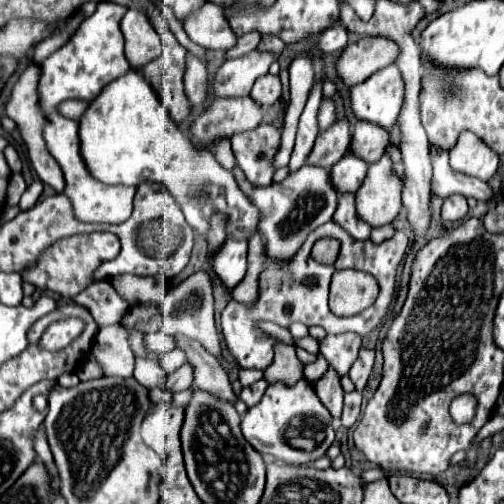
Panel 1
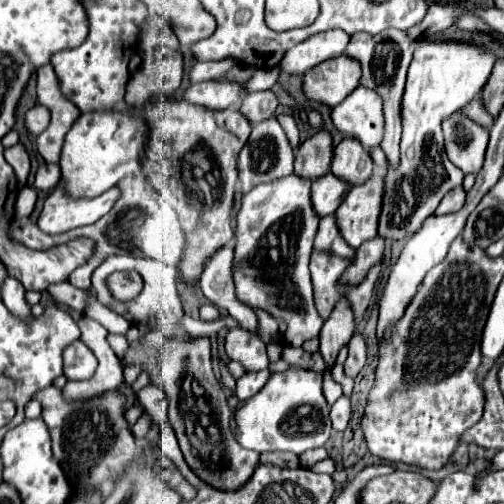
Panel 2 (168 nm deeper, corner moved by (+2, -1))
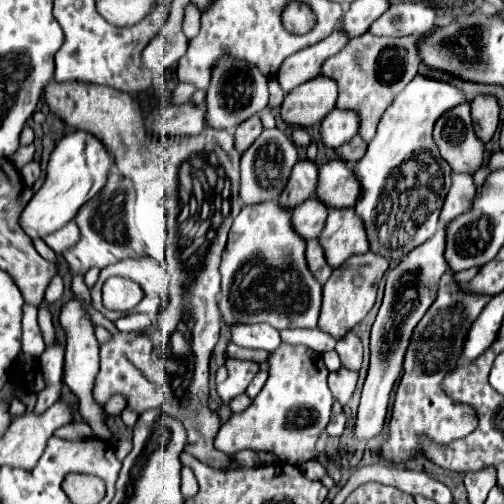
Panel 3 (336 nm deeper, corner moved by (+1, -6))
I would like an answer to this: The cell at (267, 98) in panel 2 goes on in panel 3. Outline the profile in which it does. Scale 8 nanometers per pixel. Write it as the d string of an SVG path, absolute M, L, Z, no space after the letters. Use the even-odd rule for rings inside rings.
M255 114L253 118L245 120L237 130L235 130L235 148L239 154L245 152L245 148L249 148L249 144L253 144L253 140L261 134L261 120Z

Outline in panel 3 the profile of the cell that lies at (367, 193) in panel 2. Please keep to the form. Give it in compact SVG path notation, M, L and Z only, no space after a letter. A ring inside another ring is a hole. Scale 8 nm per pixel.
M353 208L329 210L325 228L319 234L319 244L329 266L339 268L349 256L369 252L369 242L361 218Z

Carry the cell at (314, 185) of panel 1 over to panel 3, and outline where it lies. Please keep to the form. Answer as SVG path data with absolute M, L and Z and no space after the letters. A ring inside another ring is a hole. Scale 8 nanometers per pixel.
M275 200L255 206L243 206L241 214L235 218L227 248L221 262L221 294L219 312L221 322L233 324L257 324L265 322L277 330L283 328L317 328L317 318L321 310L321 286L313 278L305 262L305 240L301 240L291 228L291 212L281 208Z

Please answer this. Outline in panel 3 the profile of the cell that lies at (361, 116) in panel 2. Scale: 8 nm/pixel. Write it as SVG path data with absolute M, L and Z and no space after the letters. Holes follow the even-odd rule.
M331 110L321 126L319 126L319 136L321 142L327 148L339 148L341 144L349 142L359 130L359 116L349 110Z

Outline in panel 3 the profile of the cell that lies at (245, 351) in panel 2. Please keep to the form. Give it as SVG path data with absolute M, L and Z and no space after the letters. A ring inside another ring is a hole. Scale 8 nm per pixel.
M229 358L225 362L225 368L227 368L229 376L227 376L225 382L217 384L217 394L221 396L223 402L231 402L235 396L245 394L245 388L253 380L253 376L259 372L259 364L257 362Z

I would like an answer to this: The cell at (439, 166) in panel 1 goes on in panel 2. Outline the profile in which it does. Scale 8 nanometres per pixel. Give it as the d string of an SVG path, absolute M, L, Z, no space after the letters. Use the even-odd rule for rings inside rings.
M426 41L424 47L414 51L414 59L408 69L406 91L402 97L402 163L398 169L388 167L384 207L378 227L380 237L398 241L410 233L416 233L424 219L436 211L442 197L452 187L462 185L464 173L454 167L444 153L442 121L446 115L452 115L456 109L462 109L466 103L470 103L484 89L496 59L498 57L490 47L464 41ZM404 181L408 181L414 191L414 205L404 207L406 211L402 211L402 201L406 199L400 199L400 183Z

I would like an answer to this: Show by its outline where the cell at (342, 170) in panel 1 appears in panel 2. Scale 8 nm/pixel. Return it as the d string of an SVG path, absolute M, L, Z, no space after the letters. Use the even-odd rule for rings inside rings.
M322 175L320 179L312 181L312 205L314 211L324 217L332 211L336 211L336 207L340 207L340 203L344 201L344 195L350 191L348 183L344 183L344 179L336 179L336 175Z

